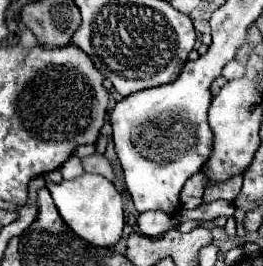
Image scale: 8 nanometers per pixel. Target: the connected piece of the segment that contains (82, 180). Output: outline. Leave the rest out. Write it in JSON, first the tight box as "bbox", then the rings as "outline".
{"bbox":[45,174,125,248],"outline":[[[83,174],[75,180],[63,180],[60,183],[53,183],[45,180],[46,187],[50,191],[55,206],[61,214],[61,218],[67,222],[67,226],[81,236],[83,240],[91,242],[93,246],[111,248],[121,240],[125,216],[123,216],[123,200],[117,188],[103,176],[97,174]]]}

